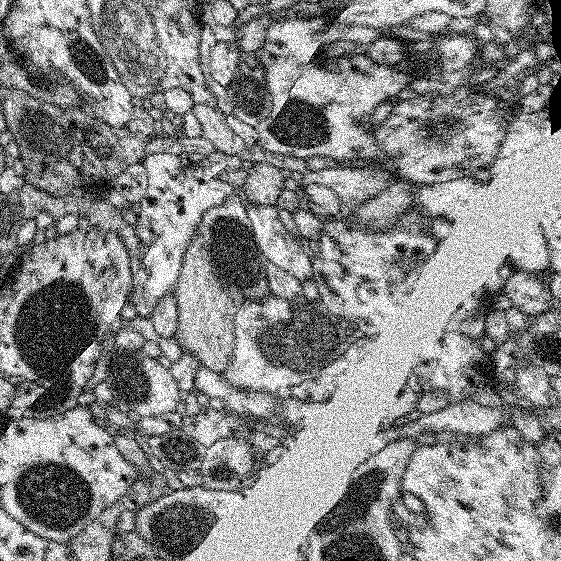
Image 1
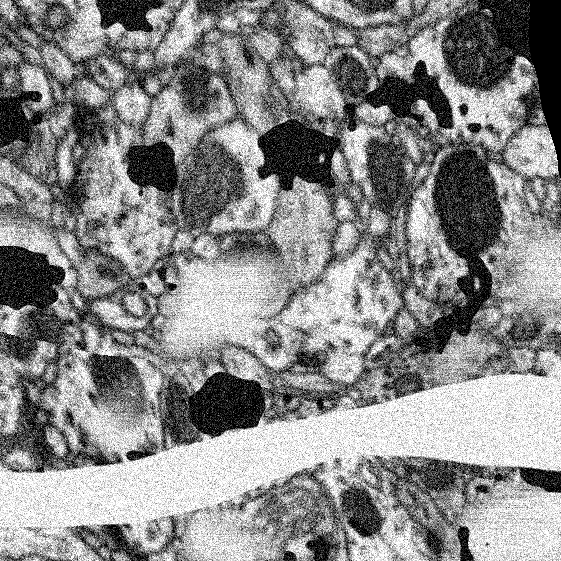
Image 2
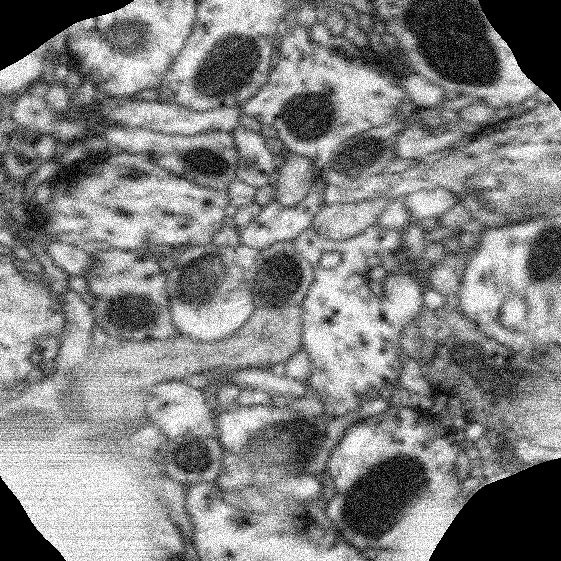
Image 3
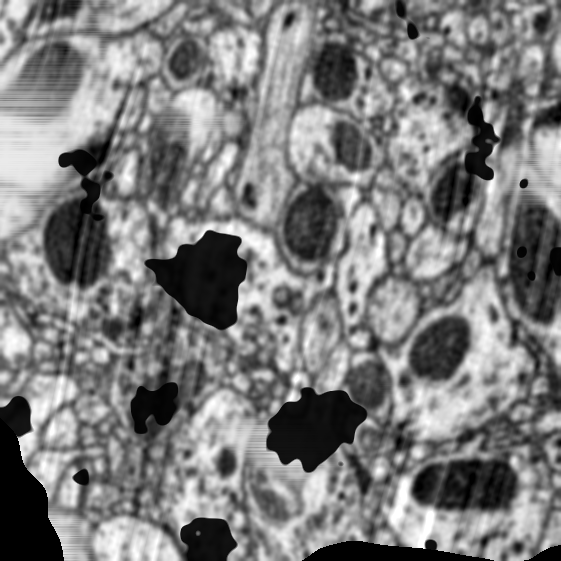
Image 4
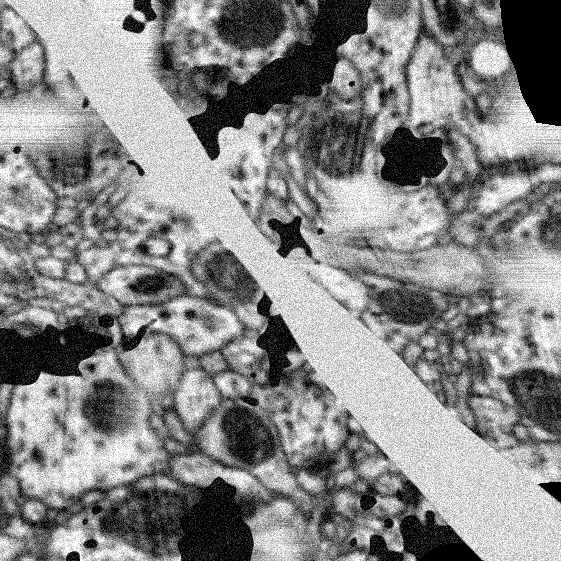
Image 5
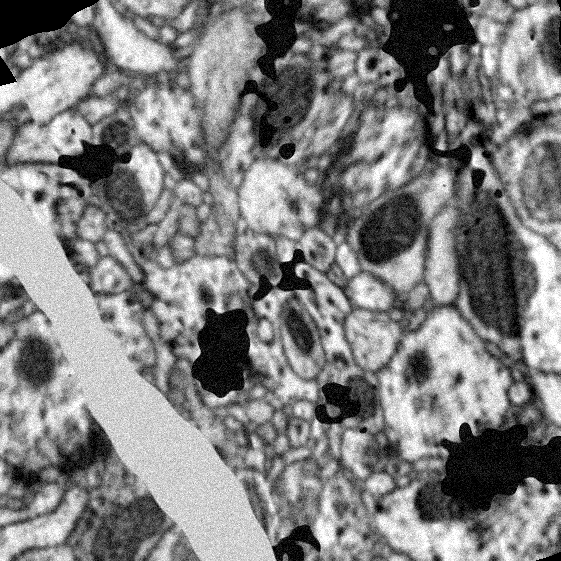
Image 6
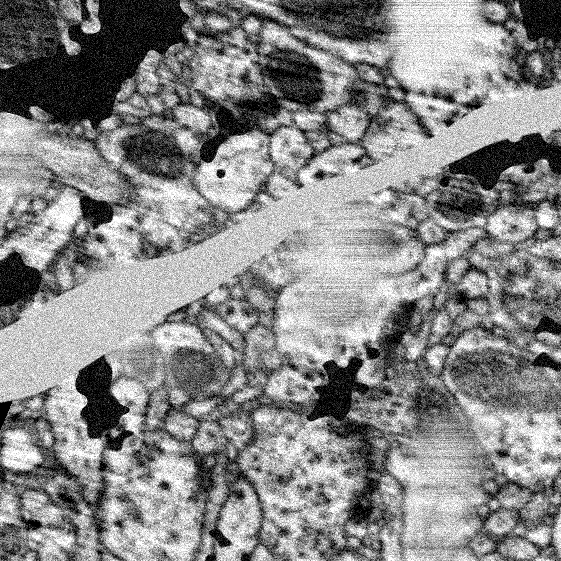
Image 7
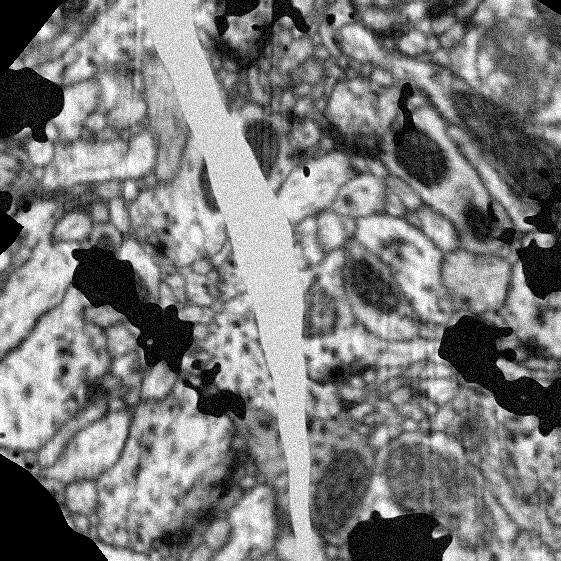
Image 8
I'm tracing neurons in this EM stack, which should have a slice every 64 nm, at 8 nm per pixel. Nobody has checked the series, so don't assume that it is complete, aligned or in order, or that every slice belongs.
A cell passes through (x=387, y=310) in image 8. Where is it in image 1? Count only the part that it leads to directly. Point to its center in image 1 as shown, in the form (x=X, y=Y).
(x=216, y=132)

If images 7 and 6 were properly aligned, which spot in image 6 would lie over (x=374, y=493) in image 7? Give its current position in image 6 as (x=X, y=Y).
(x=40, y=482)

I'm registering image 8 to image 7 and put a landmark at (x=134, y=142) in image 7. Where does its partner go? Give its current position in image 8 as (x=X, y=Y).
(x=254, y=127)

